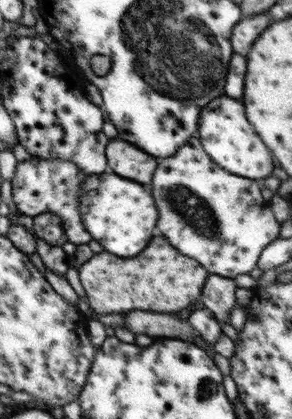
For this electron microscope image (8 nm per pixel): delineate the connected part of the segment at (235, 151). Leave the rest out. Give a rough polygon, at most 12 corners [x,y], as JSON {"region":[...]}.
{"region":[[228,96],[200,111],[197,138],[228,172],[268,178],[274,160]]}

